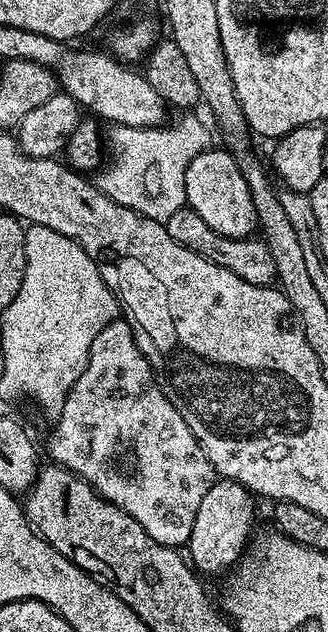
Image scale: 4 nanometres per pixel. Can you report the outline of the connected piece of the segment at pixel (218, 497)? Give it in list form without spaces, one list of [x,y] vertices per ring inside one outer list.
[[[228,480],[214,481],[207,496],[203,496],[203,501],[199,503],[199,512],[195,515],[195,525],[191,527],[187,543],[188,561],[198,575],[224,575],[246,553],[245,541],[253,530],[253,502],[254,495],[243,484]]]

